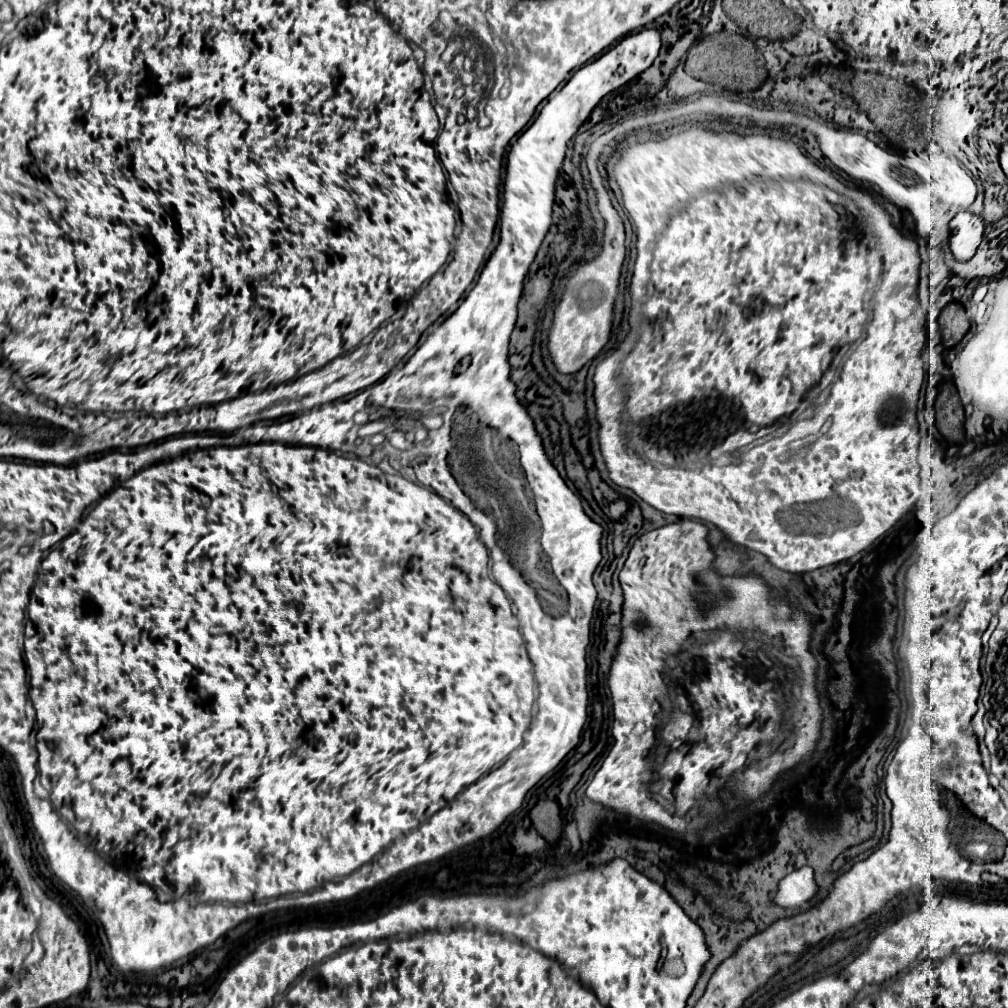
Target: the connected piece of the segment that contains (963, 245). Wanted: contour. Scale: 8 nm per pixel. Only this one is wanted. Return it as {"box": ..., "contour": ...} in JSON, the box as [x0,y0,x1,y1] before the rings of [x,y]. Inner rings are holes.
{"box":[950,212,984,260],"contour":[[[958,212],[950,222],[950,250],[956,260],[970,260],[984,236],[984,220],[972,212]]]}

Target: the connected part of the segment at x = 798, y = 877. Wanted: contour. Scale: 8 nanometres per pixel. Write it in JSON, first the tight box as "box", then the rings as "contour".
{"box":[774,866,816,908],"contour":[[[804,866],[800,870],[794,870],[778,884],[778,894],[774,896],[774,902],[784,908],[798,908],[806,902],[810,902],[816,894],[816,882],[812,868]]]}

